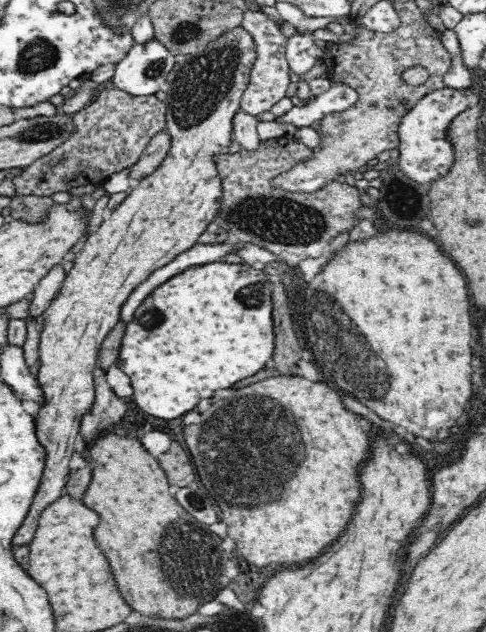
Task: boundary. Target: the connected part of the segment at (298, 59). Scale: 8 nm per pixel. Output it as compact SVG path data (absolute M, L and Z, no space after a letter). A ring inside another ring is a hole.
M295 32L295 35L287 40L285 57L289 62L291 72L304 76L318 62L318 58L323 58L325 47L322 48L314 45L314 41L313 32Z

